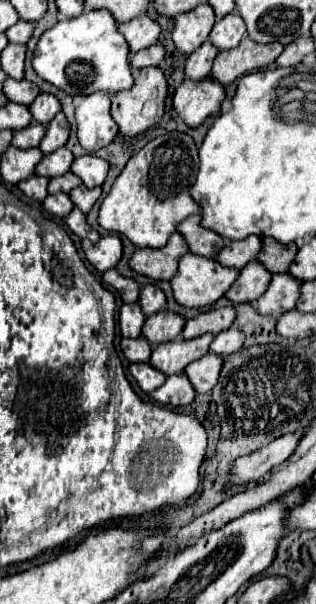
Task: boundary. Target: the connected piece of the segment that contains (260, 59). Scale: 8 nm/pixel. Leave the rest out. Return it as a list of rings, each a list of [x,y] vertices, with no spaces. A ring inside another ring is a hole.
[[[244,37],[240,41],[240,45],[234,47],[232,51],[218,53],[218,57],[214,59],[212,77],[216,81],[220,81],[222,85],[228,85],[254,69],[270,67],[276,61],[276,57],[282,53],[282,49],[284,49],[284,45],[280,45],[280,43],[260,45],[260,43],[254,43],[252,39]]]

